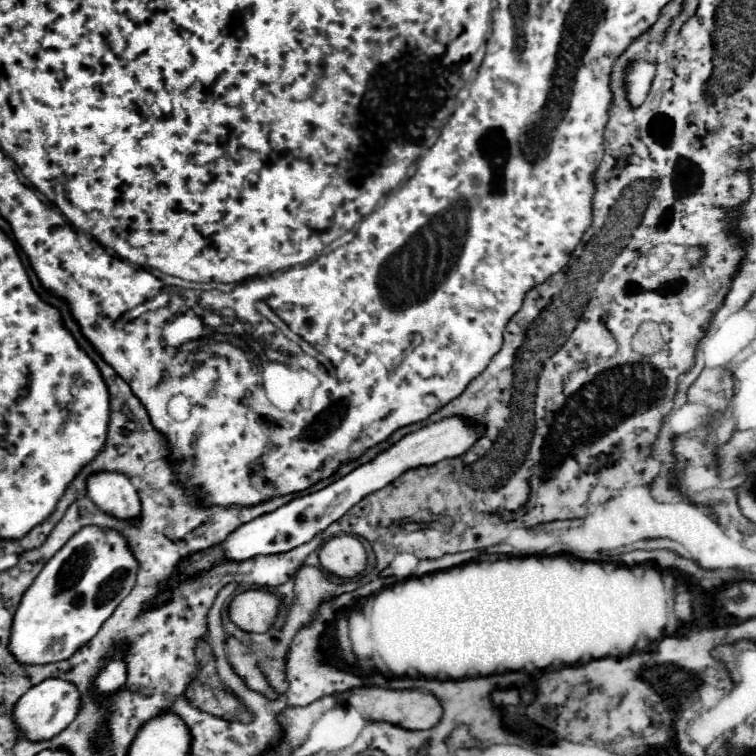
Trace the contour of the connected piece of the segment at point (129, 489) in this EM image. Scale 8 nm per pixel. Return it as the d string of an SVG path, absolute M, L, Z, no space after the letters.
M90 475L88 497L100 511L116 519L138 521L140 517L138 489L126 475Z

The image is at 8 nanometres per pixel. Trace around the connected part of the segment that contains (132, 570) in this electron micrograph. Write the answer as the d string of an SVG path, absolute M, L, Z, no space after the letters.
M80 529L40 571L22 595L10 627L8 651L20 665L48 665L70 659L114 613L136 583L138 561L114 529Z

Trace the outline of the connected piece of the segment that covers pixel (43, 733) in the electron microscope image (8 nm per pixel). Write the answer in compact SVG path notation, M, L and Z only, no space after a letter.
M46 679L40 685L28 689L18 703L14 705L12 711L12 721L16 725L16 731L22 739L26 741L46 741L58 735L62 729L66 729L72 721L74 715L78 715L80 699L78 691L72 683L66 683L64 679Z

